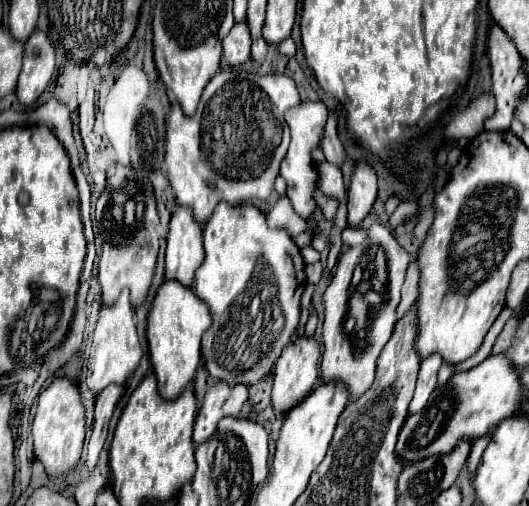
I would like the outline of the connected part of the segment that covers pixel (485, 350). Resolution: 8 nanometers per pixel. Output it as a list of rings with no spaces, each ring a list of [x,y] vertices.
[[[507,307],[501,311],[500,315],[497,317],[496,321],[492,324],[488,330],[488,333],[485,335],[483,343],[477,353],[470,357],[468,360],[461,362],[460,365],[456,365],[456,369],[458,369],[458,371],[462,371],[462,369],[470,369],[470,367],[474,367],[474,365],[482,363],[484,359],[490,356],[496,338],[512,314],[513,310]]]

